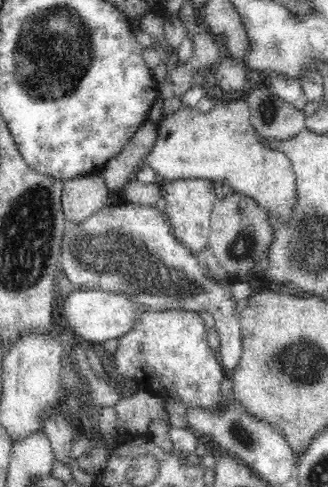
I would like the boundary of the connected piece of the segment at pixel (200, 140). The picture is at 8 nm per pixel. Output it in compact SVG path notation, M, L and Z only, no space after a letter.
M245 101L217 103L207 112L183 104L174 113L165 114L158 121L156 142L143 162L156 173L156 181L161 184L176 179L225 181L231 190L267 206L270 216L290 218L296 206L292 162L284 152L257 139Z

